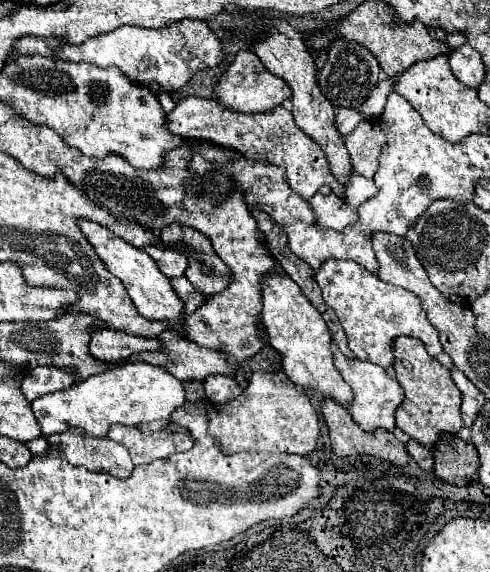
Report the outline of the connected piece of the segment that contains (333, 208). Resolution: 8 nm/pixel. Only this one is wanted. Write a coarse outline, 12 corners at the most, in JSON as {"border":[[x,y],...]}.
{"border":[[327,185],[309,199],[321,229],[341,231],[357,213]]}

